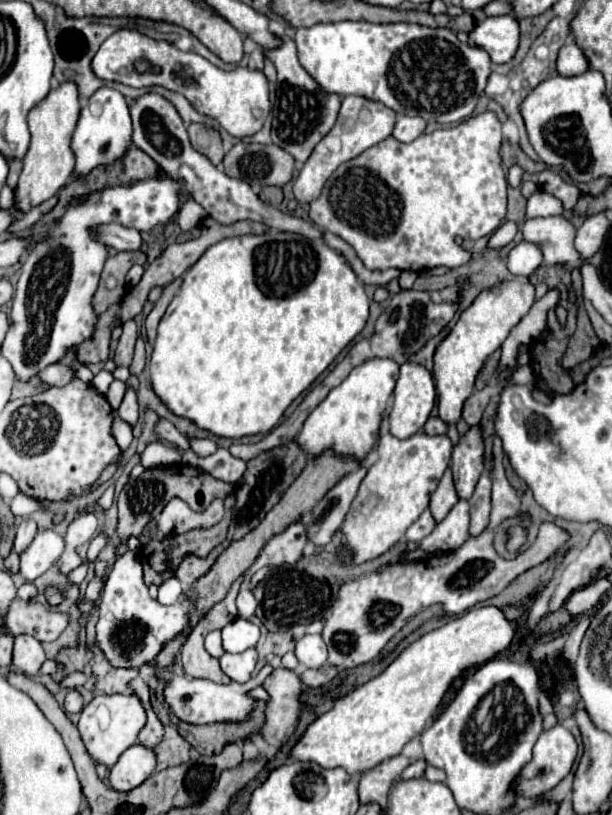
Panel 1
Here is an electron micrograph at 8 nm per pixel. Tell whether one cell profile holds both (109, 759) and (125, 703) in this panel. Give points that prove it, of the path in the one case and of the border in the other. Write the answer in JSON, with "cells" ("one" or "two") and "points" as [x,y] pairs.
{"cells":"one","points":[[117,731]]}

